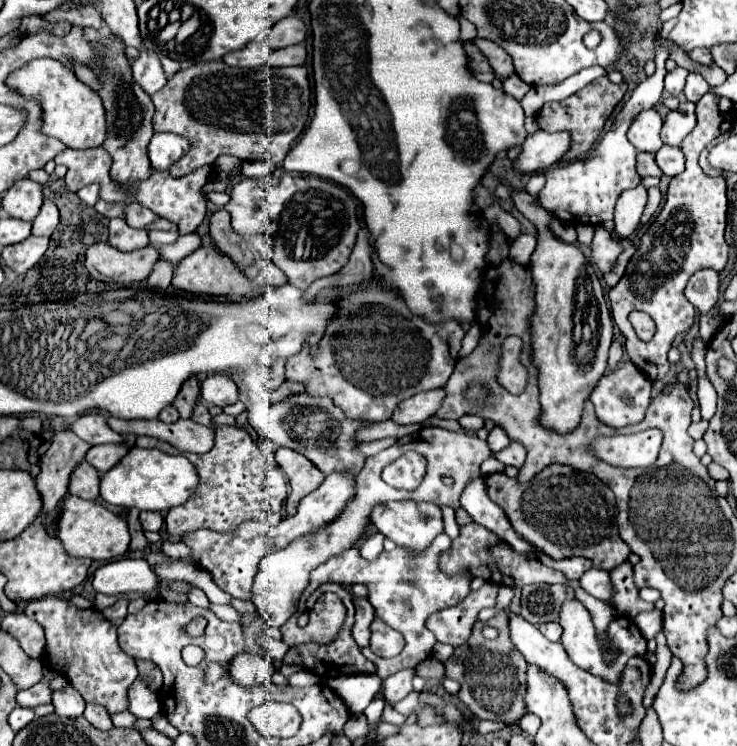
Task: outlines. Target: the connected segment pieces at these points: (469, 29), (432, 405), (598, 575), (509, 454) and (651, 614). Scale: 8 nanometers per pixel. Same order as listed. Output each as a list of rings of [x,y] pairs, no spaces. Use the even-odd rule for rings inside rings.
[[[459,17],[460,39],[463,42],[472,41],[477,37],[475,26],[463,17]]]
[[[431,389],[417,393],[405,401],[401,401],[393,411],[393,421],[399,425],[411,425],[411,423],[423,423],[427,417],[433,417],[439,401],[443,399],[443,389]]]
[[[589,569],[581,579],[579,579],[581,587],[593,595],[595,599],[603,601],[609,607],[615,607],[613,603],[613,583],[609,577],[609,571],[601,571],[601,569]]]
[[[511,441],[509,447],[505,447],[505,449],[501,449],[499,453],[495,453],[495,457],[497,457],[503,465],[521,467],[521,465],[525,463],[527,451],[525,451],[525,447],[523,447],[519,441]]]
[[[653,609],[653,611],[647,611],[647,613],[639,613],[635,617],[635,623],[637,623],[637,627],[643,631],[643,635],[647,639],[653,639],[657,635],[657,631],[661,629],[663,613],[659,609]]]

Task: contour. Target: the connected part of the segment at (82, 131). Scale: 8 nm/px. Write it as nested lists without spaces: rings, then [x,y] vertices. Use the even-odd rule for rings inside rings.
[[[33,59],[25,67],[13,71],[7,81],[11,89],[15,89],[21,97],[29,101],[37,101],[41,105],[41,133],[47,137],[59,139],[67,147],[87,149],[101,147],[107,139],[107,123],[105,109],[101,97],[93,93],[85,83],[81,83],[73,71],[67,71],[55,59]]]

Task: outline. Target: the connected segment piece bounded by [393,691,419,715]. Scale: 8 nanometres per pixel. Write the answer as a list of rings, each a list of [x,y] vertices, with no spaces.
[[[417,691],[415,693],[411,693],[411,695],[407,695],[405,699],[401,699],[401,703],[397,703],[397,705],[393,705],[399,713],[403,713],[403,715],[409,715],[411,711],[417,711],[419,709],[419,701],[417,701]]]

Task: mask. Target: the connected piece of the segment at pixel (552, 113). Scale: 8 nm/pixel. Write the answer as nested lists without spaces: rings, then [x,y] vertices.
[[[603,75],[603,77],[595,79],[591,85],[587,85],[583,91],[579,91],[575,97],[567,97],[565,101],[543,105],[537,113],[537,125],[543,131],[549,131],[549,133],[557,133],[557,131],[571,133],[573,147],[569,147],[569,151],[563,155],[561,161],[575,161],[575,159],[579,159],[579,157],[583,157],[585,153],[591,151],[593,143],[599,139],[599,135],[603,131],[607,117],[613,113],[615,105],[623,99],[625,93],[627,93],[625,81],[615,85],[607,79],[607,75]]]

